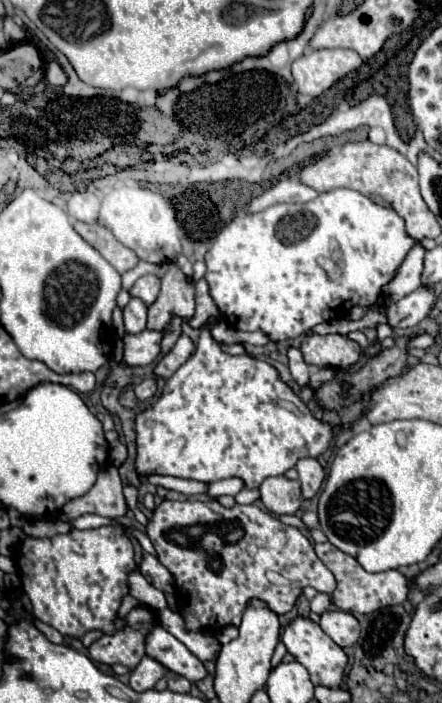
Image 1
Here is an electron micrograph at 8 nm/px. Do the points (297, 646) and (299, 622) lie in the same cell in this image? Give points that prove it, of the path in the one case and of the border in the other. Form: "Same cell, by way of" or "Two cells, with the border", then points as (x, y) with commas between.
Same cell, by way of (298, 638)

